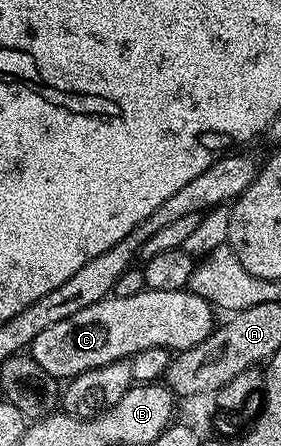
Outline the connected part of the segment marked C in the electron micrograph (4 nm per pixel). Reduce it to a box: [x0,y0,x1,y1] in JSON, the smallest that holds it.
[29,288,217,382]

